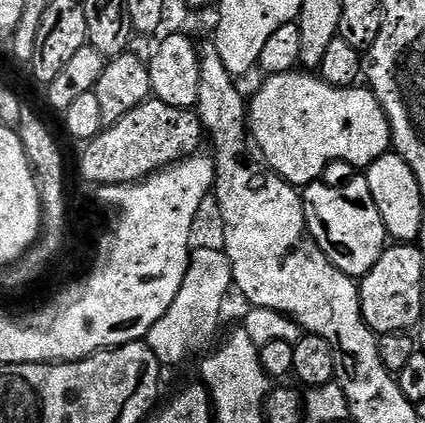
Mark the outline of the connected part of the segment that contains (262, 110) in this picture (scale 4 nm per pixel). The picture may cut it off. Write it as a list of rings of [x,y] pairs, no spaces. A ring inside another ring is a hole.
[[[309,71],[275,73],[266,76],[261,89],[247,105],[251,140],[266,165],[294,187],[304,187],[322,180],[325,168],[332,161],[346,161],[349,165],[367,167],[383,154],[390,152],[393,136],[389,120],[376,95],[368,88],[331,86]]]

